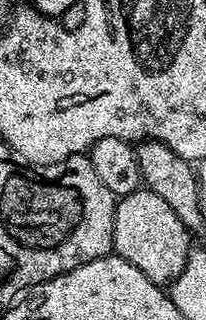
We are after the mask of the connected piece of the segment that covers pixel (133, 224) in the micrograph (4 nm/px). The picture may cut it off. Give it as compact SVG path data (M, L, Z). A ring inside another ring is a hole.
M147 190L131 192L128 196L121 196L116 202L114 214L114 234L112 246L115 255L120 256L126 262L138 266L150 282L161 286L171 286L188 265L188 245L190 233L183 222L158 198L158 194Z

